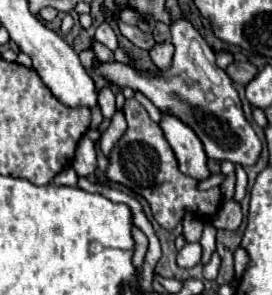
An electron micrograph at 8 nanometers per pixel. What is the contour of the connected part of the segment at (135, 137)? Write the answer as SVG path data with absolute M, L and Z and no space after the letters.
M126 100L124 104L124 116L128 122L126 134L118 140L116 148L110 154L110 166L106 170L108 180L120 182L134 190L136 194L144 196L152 208L154 218L158 224L166 230L172 230L180 220L184 210L192 210L200 220L208 220L216 214L220 208L220 190L212 188L206 192L200 192L196 188L196 180L178 170L176 156L162 132L162 128L152 122L146 108L136 100Z

